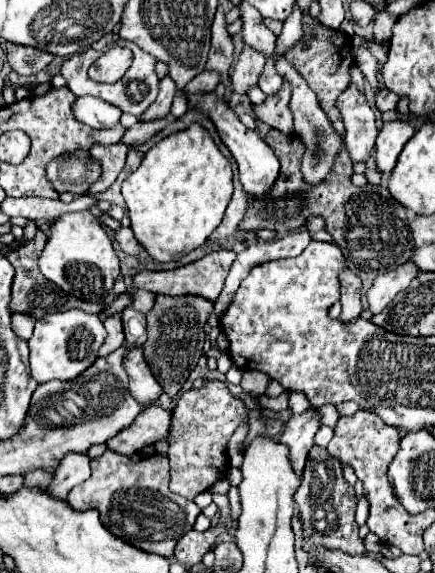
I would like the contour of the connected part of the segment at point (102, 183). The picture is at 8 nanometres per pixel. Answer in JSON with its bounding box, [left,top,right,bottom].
[89,142,129,196]

